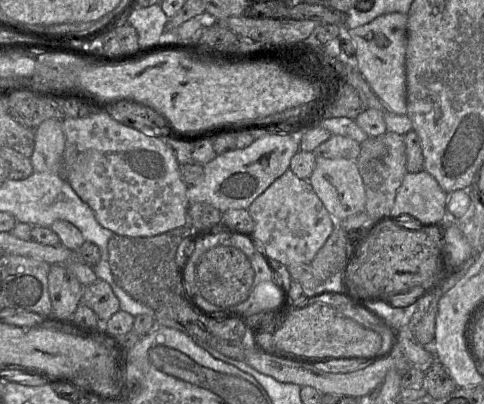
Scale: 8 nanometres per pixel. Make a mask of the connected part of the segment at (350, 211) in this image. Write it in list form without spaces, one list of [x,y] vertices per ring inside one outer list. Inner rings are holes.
[[[316,157],[315,168],[308,181],[337,222],[342,222],[365,208],[366,193],[356,160]]]

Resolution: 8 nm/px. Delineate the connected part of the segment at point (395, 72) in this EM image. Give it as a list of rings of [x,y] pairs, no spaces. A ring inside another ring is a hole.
[[[394,12],[394,13],[389,13],[385,15],[381,15],[374,19],[372,22],[361,26],[356,29],[348,30],[345,25],[345,20],[344,20],[344,25],[337,25],[339,27],[339,33],[342,32],[348,32],[350,35],[350,38],[353,41],[354,47],[355,47],[355,55],[354,58],[356,60],[356,66],[358,71],[362,74],[372,91],[375,93],[375,95],[380,99],[380,101],[393,113],[398,114],[398,115],[407,115],[407,102],[406,102],[406,47],[407,47],[407,21],[408,21],[408,16],[407,14],[399,13],[399,12]]]

